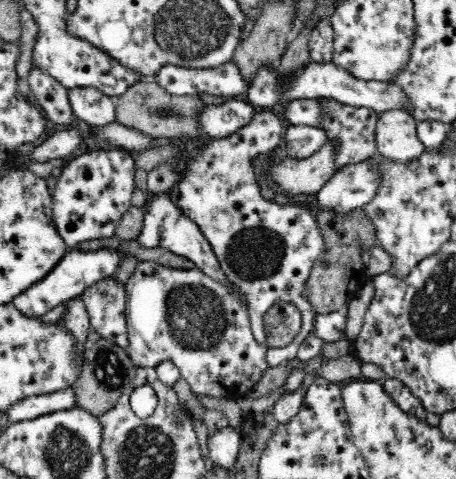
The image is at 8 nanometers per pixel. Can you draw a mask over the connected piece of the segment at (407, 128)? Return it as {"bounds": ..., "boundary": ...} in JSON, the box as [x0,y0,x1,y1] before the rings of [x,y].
{"bounds":[375,110,427,163],"boundary":[[[390,110],[379,113],[375,128],[376,152],[389,161],[407,163],[427,148],[417,137],[417,121],[407,111]]]}

